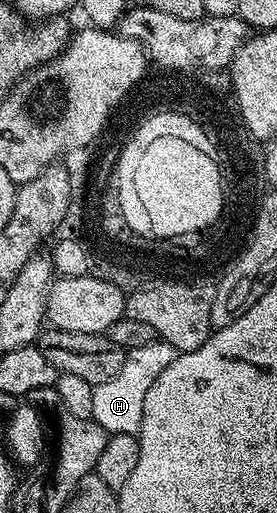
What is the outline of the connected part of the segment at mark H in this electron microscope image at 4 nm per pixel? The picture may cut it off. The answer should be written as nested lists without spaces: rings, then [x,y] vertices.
[[[155,339],[150,345],[141,345],[139,349],[130,349],[124,356],[122,369],[110,381],[97,383],[93,386],[94,413],[92,419],[109,435],[118,433],[130,433],[139,436],[142,425],[142,405],[146,405],[146,393],[150,393],[150,385],[158,381],[158,373],[170,365],[177,356],[174,345],[170,345],[165,339]]]

